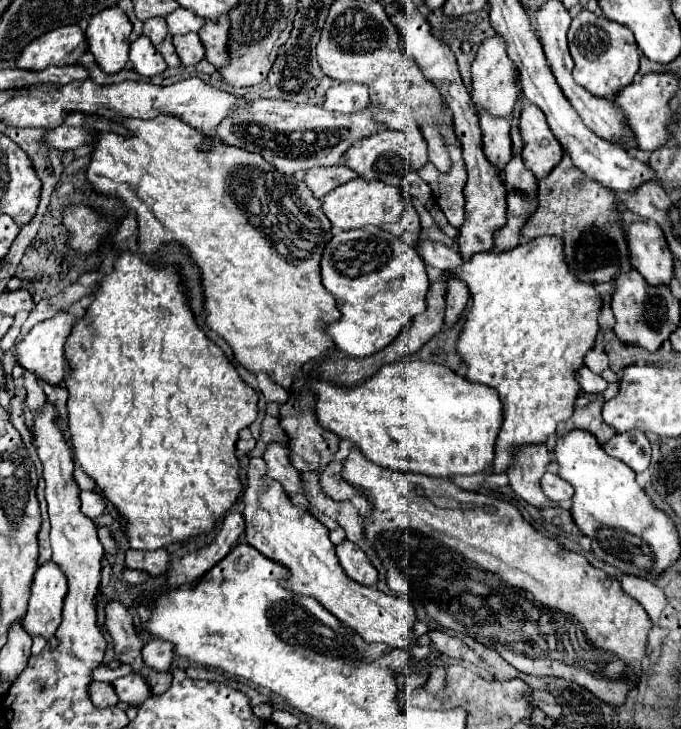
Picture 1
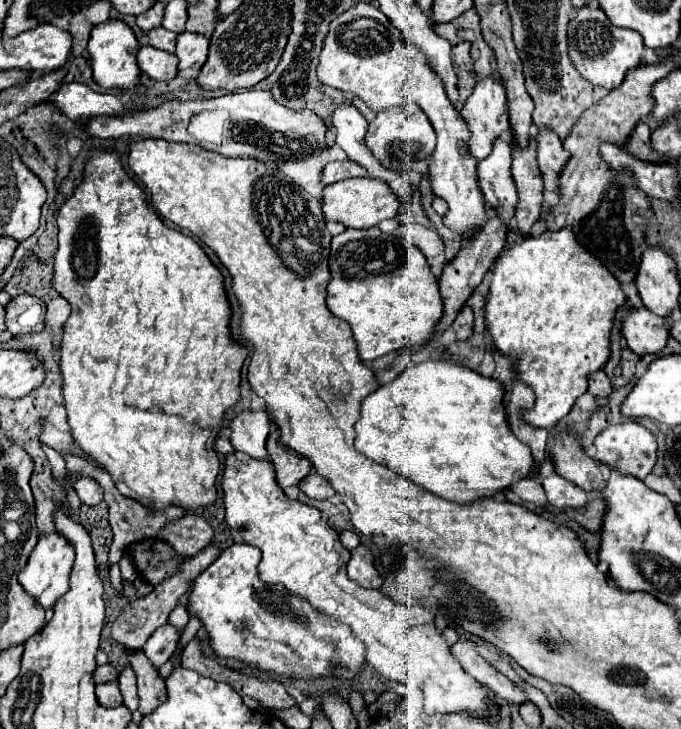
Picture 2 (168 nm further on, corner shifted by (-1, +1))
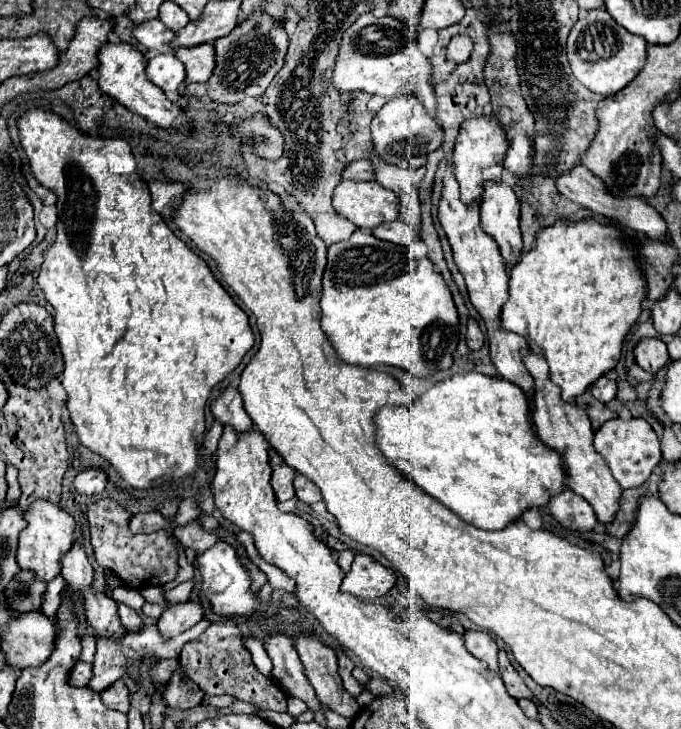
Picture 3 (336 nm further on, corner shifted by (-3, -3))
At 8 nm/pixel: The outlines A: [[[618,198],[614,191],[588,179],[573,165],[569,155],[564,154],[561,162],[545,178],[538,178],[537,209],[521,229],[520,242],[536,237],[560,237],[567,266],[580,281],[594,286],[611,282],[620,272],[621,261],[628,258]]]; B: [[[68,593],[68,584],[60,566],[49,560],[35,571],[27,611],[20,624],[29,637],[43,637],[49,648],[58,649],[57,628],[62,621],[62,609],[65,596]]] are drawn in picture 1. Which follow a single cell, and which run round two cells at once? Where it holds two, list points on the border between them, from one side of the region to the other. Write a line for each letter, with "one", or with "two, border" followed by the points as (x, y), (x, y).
A: one
B: one

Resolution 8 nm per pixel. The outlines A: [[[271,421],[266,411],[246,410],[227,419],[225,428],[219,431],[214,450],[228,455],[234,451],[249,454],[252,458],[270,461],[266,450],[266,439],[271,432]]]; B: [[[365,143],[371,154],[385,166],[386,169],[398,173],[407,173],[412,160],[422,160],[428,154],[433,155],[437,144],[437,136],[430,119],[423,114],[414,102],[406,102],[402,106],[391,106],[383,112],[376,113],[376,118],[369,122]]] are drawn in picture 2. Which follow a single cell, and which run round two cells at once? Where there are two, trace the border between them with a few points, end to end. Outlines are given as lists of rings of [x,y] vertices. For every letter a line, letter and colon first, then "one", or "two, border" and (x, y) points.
A: two, border (226, 426), (229, 442), (235, 450)
B: one

